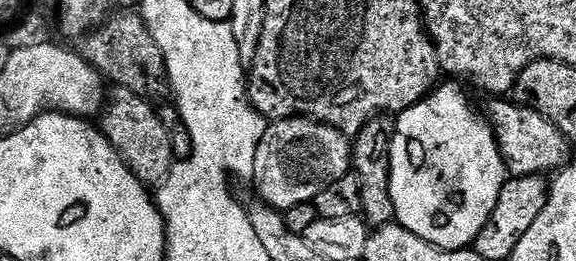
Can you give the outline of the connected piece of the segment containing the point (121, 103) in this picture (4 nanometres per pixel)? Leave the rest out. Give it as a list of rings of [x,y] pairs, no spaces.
[[[118,88],[116,92],[114,97],[112,94],[103,113],[103,118],[105,117],[104,135],[142,183],[149,187],[160,186],[170,169],[173,168],[175,158],[171,139],[167,135],[166,128],[163,127],[158,110],[145,98],[131,91]]]

